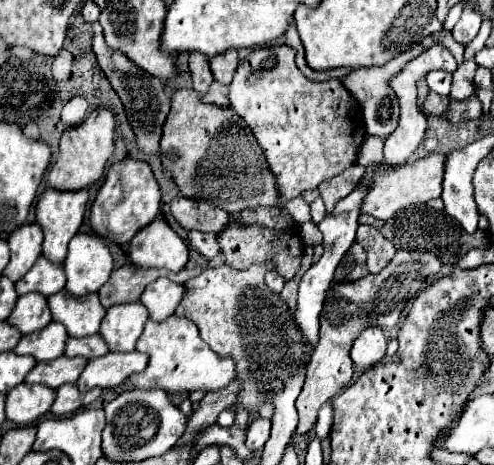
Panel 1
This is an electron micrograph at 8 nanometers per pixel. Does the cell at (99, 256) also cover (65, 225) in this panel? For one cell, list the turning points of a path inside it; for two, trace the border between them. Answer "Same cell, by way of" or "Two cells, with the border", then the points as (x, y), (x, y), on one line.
Two cells, with the border (63, 264), (68, 254), (70, 241), (72, 240), (72, 237), (74, 237), (74, 235), (77, 235), (79, 232)

